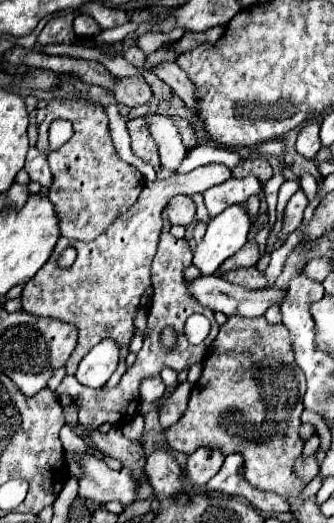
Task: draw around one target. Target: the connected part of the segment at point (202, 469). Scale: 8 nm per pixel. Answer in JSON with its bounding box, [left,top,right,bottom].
[186,447,224,485]

